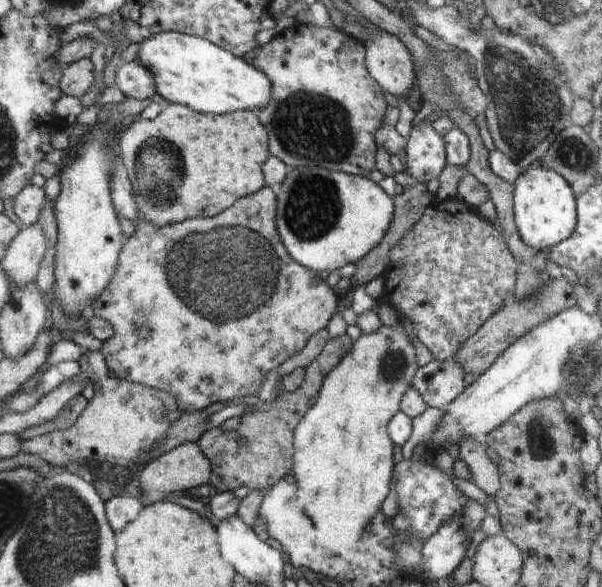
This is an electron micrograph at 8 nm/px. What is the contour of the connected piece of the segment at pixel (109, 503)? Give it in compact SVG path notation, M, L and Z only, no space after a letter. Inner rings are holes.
M121 493L104 501L107 520L114 534L121 532L128 522L133 522L144 504L131 494Z

